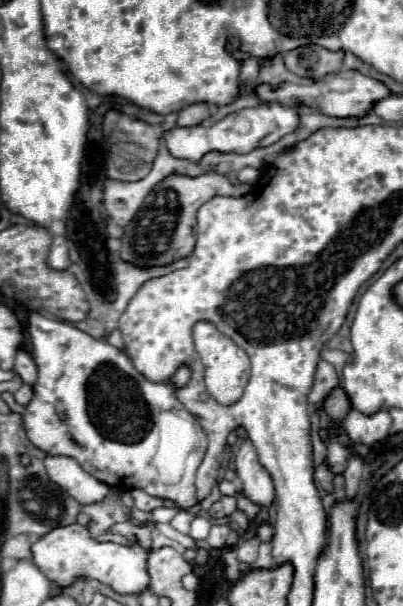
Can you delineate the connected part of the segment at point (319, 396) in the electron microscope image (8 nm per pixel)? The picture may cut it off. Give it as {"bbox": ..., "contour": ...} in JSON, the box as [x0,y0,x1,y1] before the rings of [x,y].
{"bbox":[309,360,339,404],"contour":[[[321,360],[319,366],[317,366],[315,384],[313,384],[311,392],[309,392],[309,402],[311,402],[311,404],[323,402],[323,400],[329,396],[329,392],[331,392],[333,388],[337,388],[337,384],[339,384],[339,376],[337,376],[335,368],[329,366],[329,362]]]}

